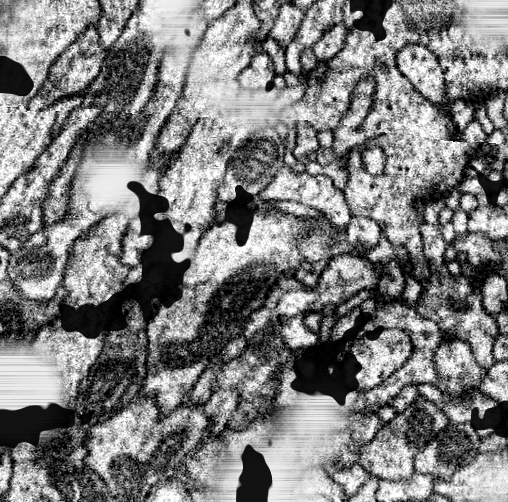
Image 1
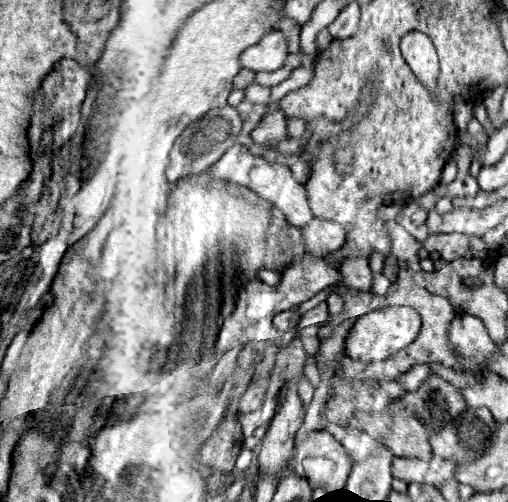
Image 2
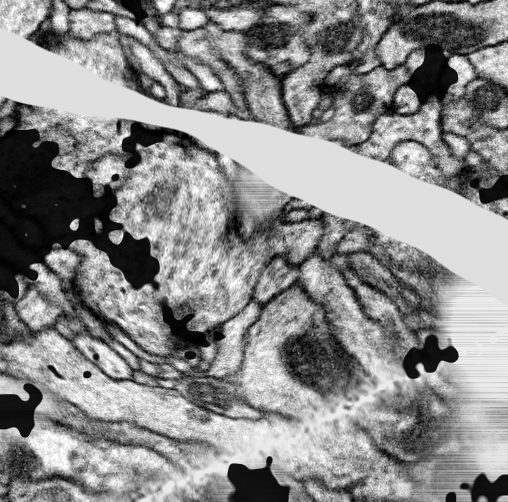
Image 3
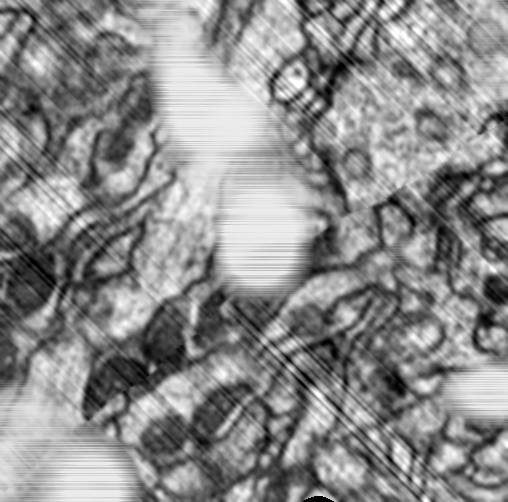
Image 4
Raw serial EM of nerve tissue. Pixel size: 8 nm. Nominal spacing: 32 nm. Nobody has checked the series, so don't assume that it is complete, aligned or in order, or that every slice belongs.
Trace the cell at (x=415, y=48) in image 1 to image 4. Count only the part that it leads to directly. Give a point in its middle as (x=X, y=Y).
(x=448, y=73)

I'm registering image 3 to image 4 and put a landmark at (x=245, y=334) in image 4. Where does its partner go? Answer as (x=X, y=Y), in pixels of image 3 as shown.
(x=432, y=398)

